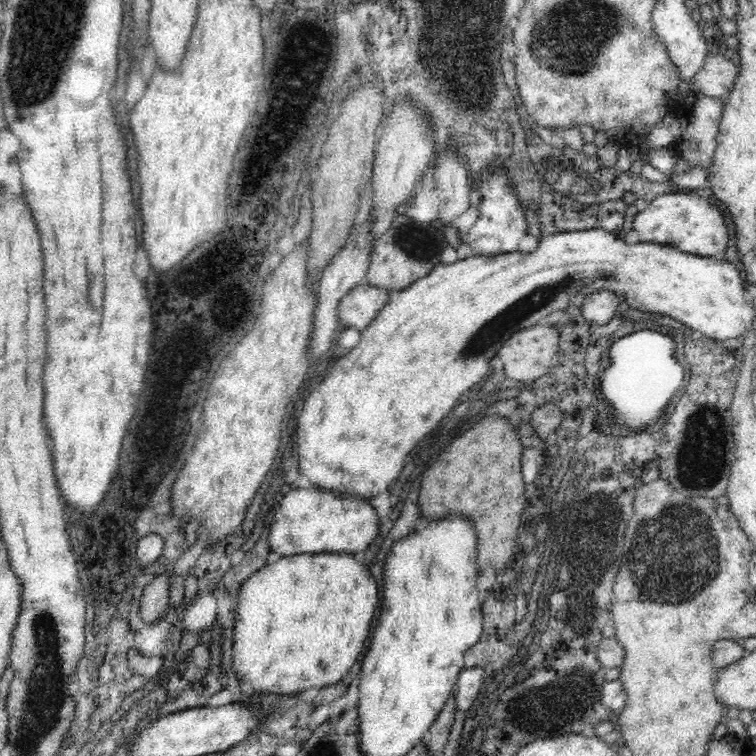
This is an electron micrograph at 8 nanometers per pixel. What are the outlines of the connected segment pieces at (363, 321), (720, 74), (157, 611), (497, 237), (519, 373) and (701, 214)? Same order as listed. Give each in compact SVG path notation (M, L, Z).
M366 282L359 283L358 286L354 286L338 304L337 315L340 324L342 324L344 328L355 326L358 330L363 331L388 302L390 294L391 292L385 287L370 286Z
M722 54L706 57L700 71L694 76L694 88L712 98L726 98L734 88L740 72L734 60L724 58Z
M168 577L154 578L151 583L148 583L143 590L141 600L138 604L139 614L142 622L152 624L158 618L166 615L170 593L167 592Z
M490 162L483 166L482 175L475 184L480 193L478 202L479 217L466 234L461 236L462 243L469 244L475 256L491 257L497 254L508 254L518 251L518 243L528 234L528 224L521 200L512 189L512 182L505 166Z
M535 323L534 326L518 330L512 335L510 339L503 342L497 354L503 362L505 375L518 382L534 382L540 376L548 374L552 368L552 358L558 354L558 330L554 325Z
M671 192L661 194L651 200L646 209L640 211L633 220L633 229L639 236L639 242L669 246L683 253L698 257L721 259L728 250L728 226L725 214L711 200L706 200L696 192Z

